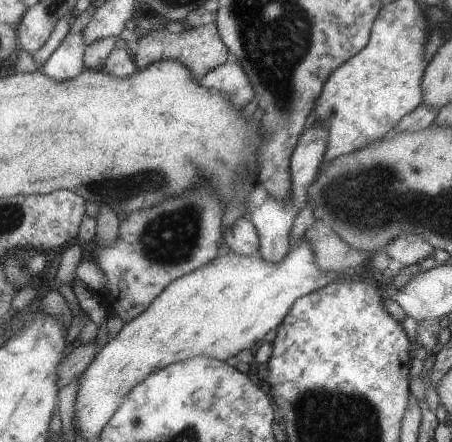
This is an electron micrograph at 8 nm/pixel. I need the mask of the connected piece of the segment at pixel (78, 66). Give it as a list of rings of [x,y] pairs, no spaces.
[[[82,31],[66,33],[40,70],[46,77],[52,77],[55,81],[70,80],[80,75],[84,69],[84,49]]]

